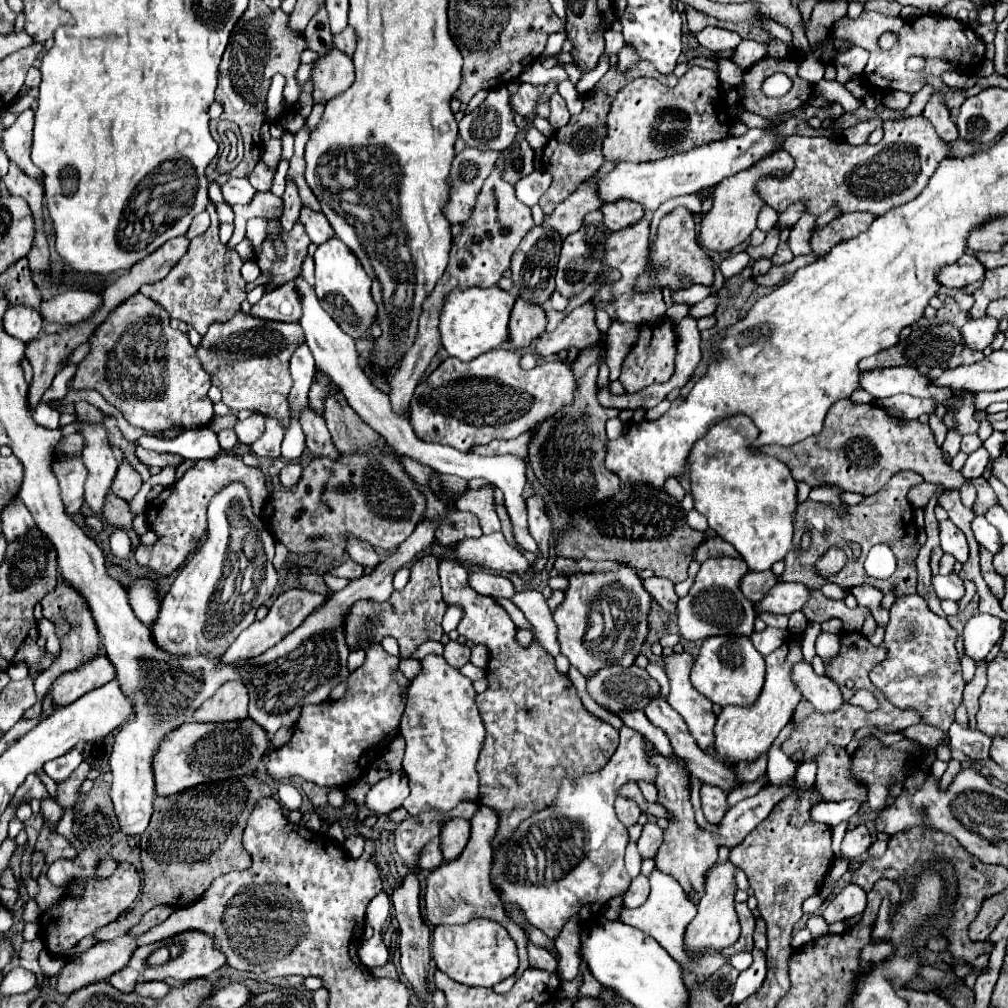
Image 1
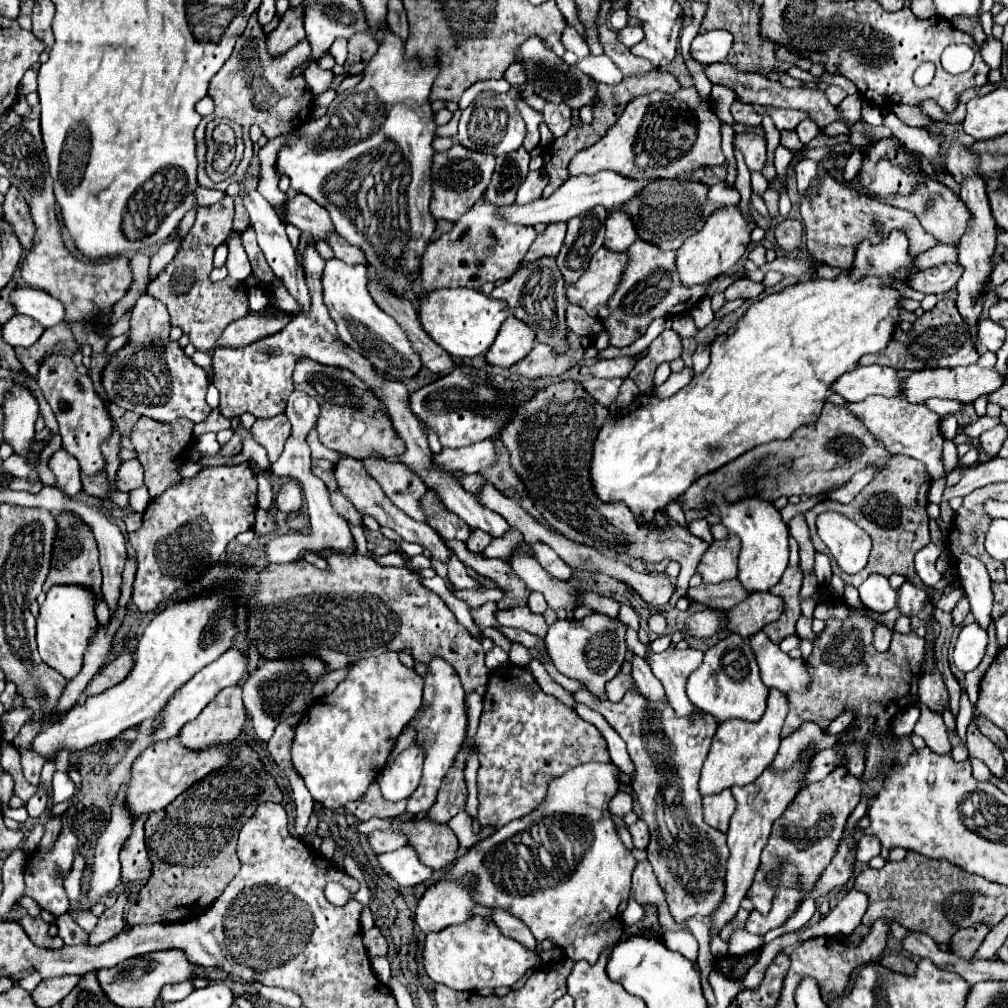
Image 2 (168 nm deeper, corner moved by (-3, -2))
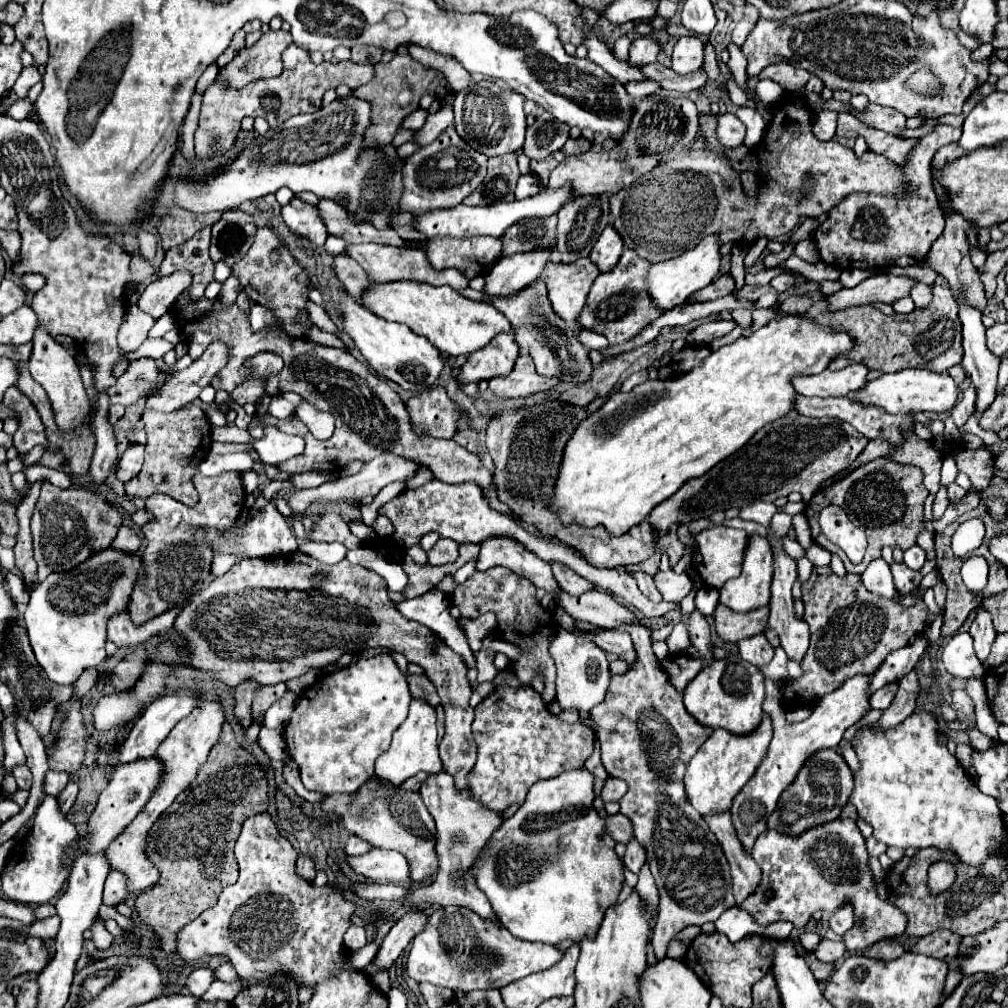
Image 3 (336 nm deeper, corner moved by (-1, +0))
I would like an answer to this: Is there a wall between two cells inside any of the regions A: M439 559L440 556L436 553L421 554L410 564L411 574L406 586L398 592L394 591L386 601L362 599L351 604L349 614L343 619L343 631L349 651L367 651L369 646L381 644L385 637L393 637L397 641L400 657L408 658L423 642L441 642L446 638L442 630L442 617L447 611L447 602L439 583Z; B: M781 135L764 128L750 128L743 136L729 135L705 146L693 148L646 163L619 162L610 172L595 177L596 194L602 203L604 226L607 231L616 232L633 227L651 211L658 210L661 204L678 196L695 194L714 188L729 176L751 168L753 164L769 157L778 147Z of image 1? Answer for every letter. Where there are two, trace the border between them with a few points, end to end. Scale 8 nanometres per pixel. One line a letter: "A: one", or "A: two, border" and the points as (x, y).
A: one
B: two, border (603, 205), (609, 202), (628, 199), (638, 203), (646, 214)

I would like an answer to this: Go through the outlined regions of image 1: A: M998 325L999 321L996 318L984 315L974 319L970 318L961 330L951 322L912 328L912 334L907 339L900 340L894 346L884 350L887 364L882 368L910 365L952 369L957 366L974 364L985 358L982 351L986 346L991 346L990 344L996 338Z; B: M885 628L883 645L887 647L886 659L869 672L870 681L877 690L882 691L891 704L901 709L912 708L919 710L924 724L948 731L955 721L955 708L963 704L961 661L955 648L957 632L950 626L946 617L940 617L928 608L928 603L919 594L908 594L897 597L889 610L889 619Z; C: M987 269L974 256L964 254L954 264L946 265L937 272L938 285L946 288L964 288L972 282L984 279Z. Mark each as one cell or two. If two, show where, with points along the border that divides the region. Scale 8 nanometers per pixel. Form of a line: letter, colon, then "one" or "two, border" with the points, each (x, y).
A: two, border (961, 330), (964, 342), (969, 347), (981, 351)
B: one
C: one

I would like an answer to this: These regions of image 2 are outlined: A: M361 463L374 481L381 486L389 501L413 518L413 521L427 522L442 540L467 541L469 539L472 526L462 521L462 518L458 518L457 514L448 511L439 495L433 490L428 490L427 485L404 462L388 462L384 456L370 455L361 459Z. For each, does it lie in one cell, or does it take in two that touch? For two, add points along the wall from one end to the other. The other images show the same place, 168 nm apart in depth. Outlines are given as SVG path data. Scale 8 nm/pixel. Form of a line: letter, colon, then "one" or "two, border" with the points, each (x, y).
A: two, border (428, 490), (421, 498), (421, 507), (424, 510), (427, 521)

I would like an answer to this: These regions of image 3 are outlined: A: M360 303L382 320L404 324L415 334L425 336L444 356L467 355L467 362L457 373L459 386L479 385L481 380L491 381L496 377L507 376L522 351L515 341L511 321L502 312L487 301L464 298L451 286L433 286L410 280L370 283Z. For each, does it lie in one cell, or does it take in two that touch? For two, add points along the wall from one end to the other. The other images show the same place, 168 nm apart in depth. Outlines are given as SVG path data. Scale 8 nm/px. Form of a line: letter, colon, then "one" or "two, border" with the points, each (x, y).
A: two, border (512, 334), (501, 332), (488, 343), (467, 355)

